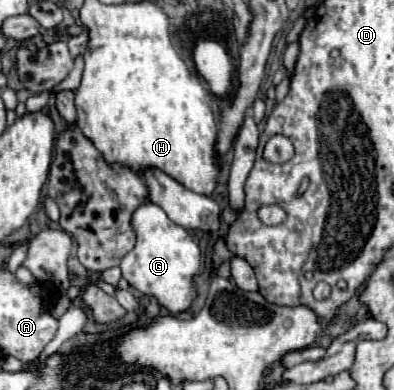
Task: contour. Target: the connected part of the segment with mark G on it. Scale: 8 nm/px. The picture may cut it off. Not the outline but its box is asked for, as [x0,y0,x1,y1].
[121,202,201,314]

